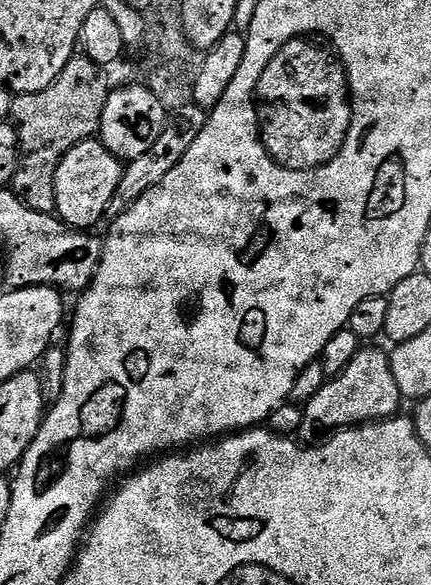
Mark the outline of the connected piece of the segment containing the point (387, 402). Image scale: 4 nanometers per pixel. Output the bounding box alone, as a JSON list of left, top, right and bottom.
[299,345,402,444]

